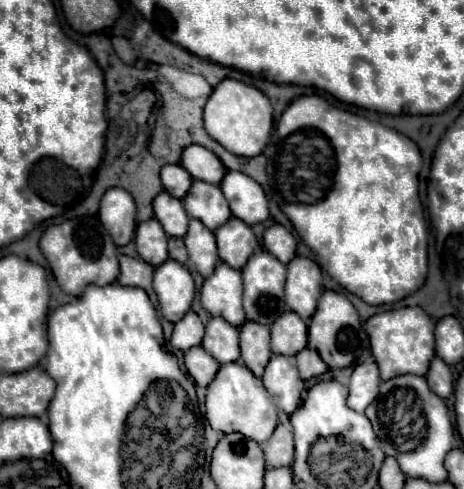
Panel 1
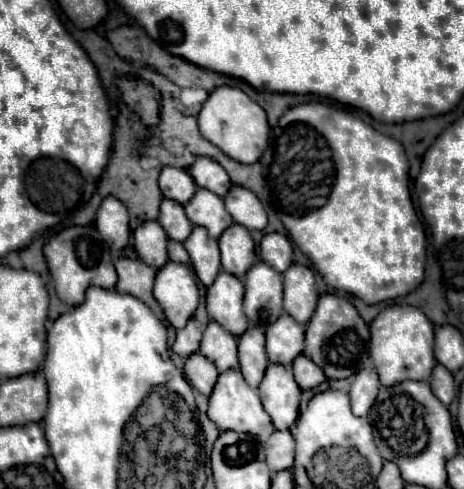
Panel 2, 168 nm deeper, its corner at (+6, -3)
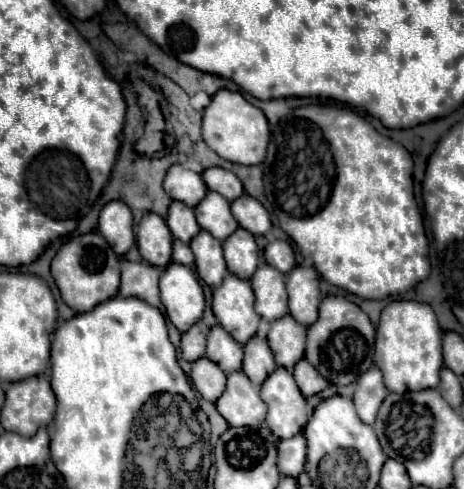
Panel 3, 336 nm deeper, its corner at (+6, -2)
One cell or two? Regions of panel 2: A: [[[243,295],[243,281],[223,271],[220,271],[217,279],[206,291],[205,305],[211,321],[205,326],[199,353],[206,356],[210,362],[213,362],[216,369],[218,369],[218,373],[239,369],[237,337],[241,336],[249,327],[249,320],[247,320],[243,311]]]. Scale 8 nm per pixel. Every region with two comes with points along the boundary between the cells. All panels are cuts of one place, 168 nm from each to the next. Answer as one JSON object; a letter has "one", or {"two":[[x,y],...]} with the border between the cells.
{"A":{"two":[[211,320],[217,321],[236,337]]}}

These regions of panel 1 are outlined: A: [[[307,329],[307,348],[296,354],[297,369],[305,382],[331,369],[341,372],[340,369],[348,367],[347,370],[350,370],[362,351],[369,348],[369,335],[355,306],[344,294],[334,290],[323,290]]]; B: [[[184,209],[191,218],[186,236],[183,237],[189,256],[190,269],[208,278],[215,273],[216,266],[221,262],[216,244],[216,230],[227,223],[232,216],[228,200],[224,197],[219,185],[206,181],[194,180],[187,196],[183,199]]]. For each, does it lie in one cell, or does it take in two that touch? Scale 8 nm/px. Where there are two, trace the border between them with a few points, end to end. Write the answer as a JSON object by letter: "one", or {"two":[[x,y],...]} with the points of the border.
{"A":{"two":[[307,348],[313,349],[329,369]]},"B":{"two":[[191,218],[198,218],[214,232]]}}

